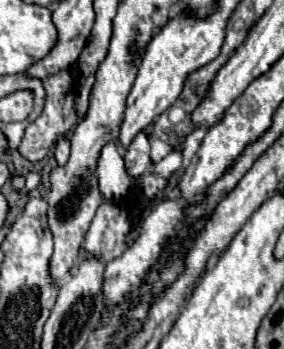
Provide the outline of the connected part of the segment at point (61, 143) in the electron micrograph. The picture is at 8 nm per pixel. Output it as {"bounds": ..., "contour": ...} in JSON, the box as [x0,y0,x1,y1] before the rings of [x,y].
{"bounds":[55,136,69,164],"contour":[[[67,136],[57,140],[57,144],[55,144],[55,158],[57,158],[59,164],[65,164],[65,160],[69,158],[69,138]]]}

